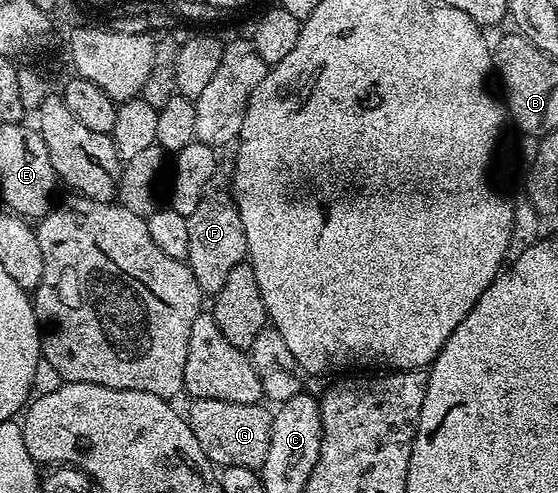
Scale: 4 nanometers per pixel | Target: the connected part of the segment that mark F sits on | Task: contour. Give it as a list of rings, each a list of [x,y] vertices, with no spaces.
[[[203,197],[196,212],[192,212],[192,216],[186,219],[188,224],[188,256],[184,259],[192,276],[196,276],[196,284],[206,296],[218,294],[220,288],[224,288],[224,280],[228,280],[228,274],[232,272],[232,268],[236,268],[236,264],[240,264],[247,257],[244,224],[240,224],[240,212],[237,205],[229,197],[226,197],[227,199],[210,197]]]

